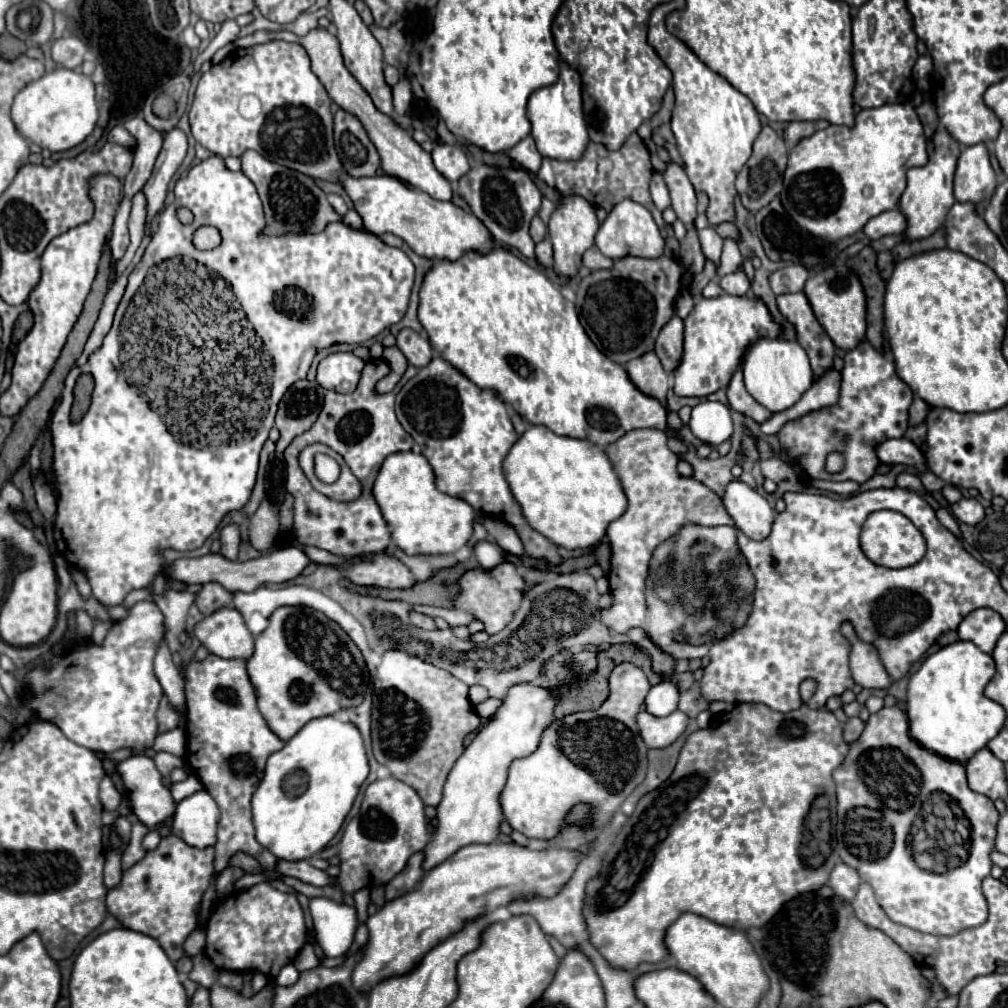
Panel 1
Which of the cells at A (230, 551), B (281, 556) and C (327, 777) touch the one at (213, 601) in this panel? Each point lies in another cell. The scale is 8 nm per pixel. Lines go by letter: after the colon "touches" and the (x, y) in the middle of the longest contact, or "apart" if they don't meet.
A: apart
B: touches (219, 583)
C: apart

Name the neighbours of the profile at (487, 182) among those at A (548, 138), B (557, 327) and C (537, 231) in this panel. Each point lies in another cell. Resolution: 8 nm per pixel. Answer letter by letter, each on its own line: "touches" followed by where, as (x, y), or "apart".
A: apart
B: touches (511, 250)
C: touches (529, 228)

